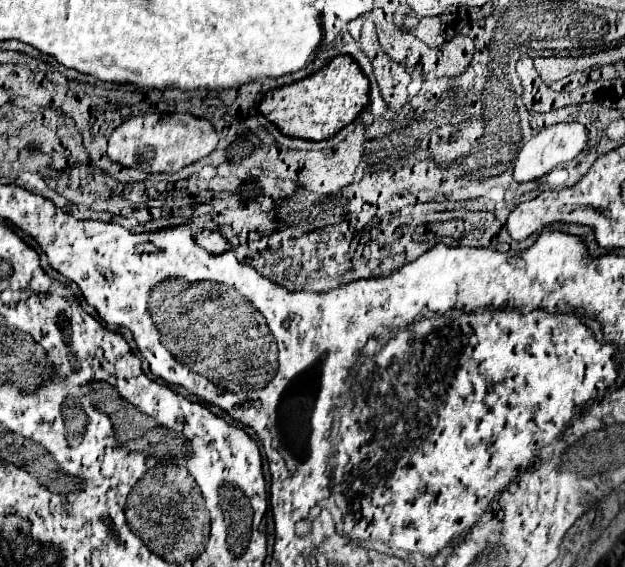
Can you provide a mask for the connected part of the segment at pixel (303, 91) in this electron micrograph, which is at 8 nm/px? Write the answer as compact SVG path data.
M337 56L315 74L291 86L267 92L259 102L259 112L283 134L305 140L329 140L369 108L369 80L349 56Z

